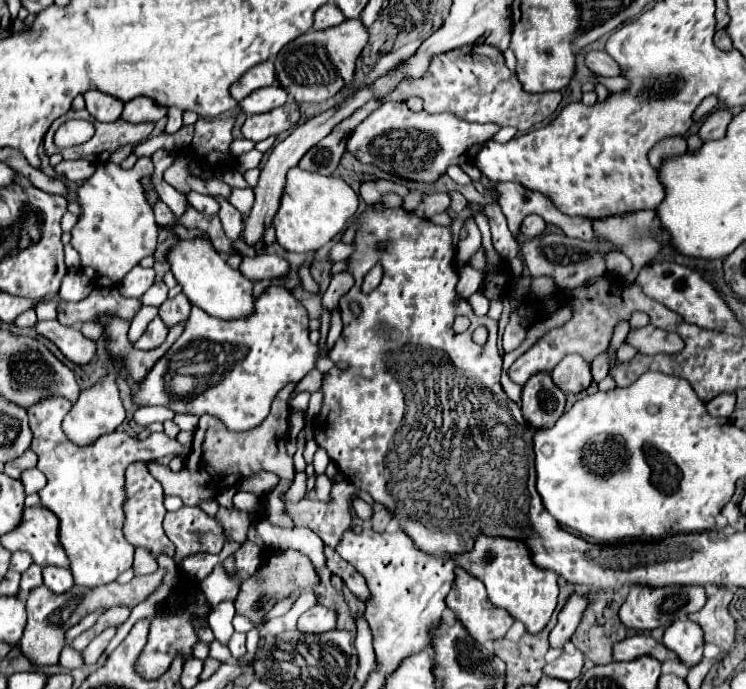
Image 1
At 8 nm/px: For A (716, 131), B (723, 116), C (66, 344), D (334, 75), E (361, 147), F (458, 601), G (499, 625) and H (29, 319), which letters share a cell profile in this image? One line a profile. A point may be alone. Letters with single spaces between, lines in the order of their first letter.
A B
C
D
E
F G
H

